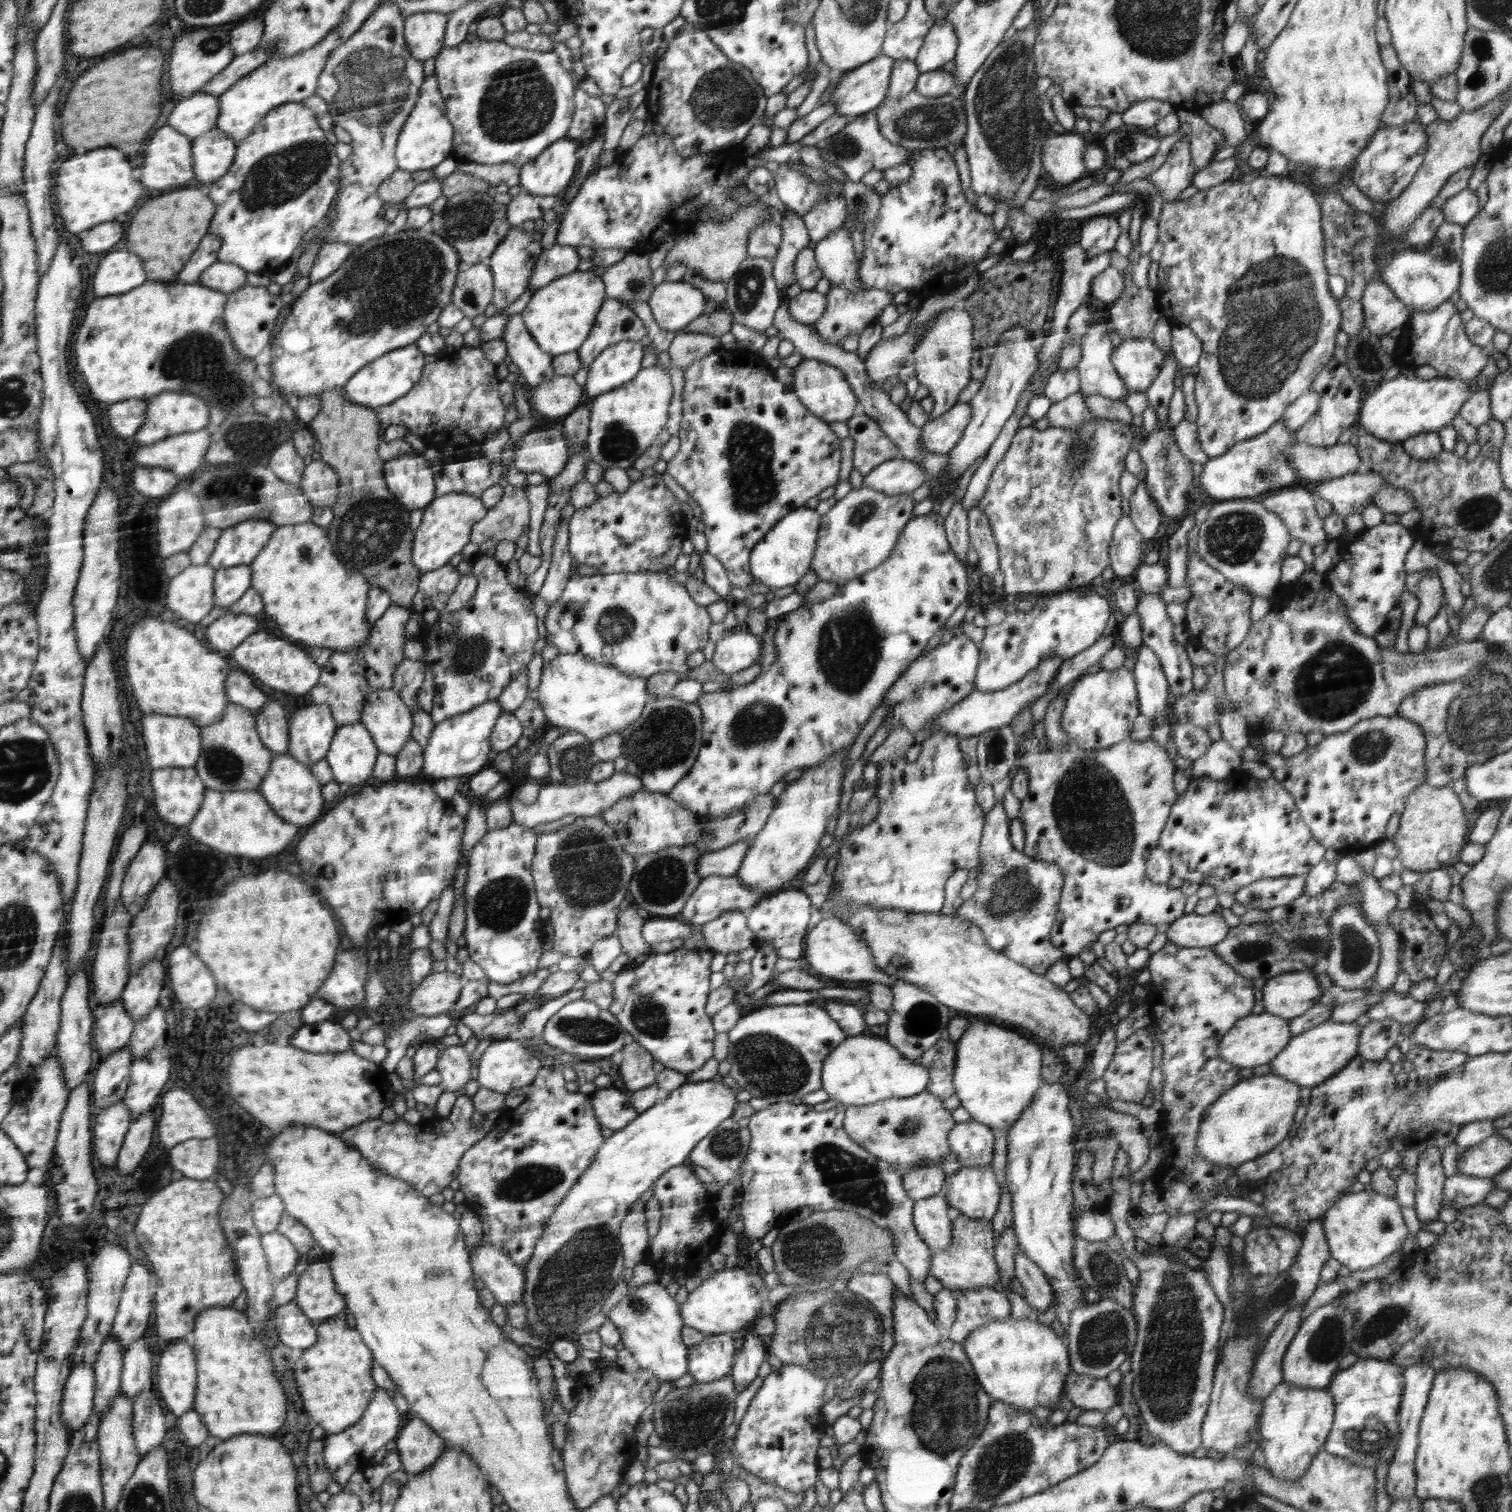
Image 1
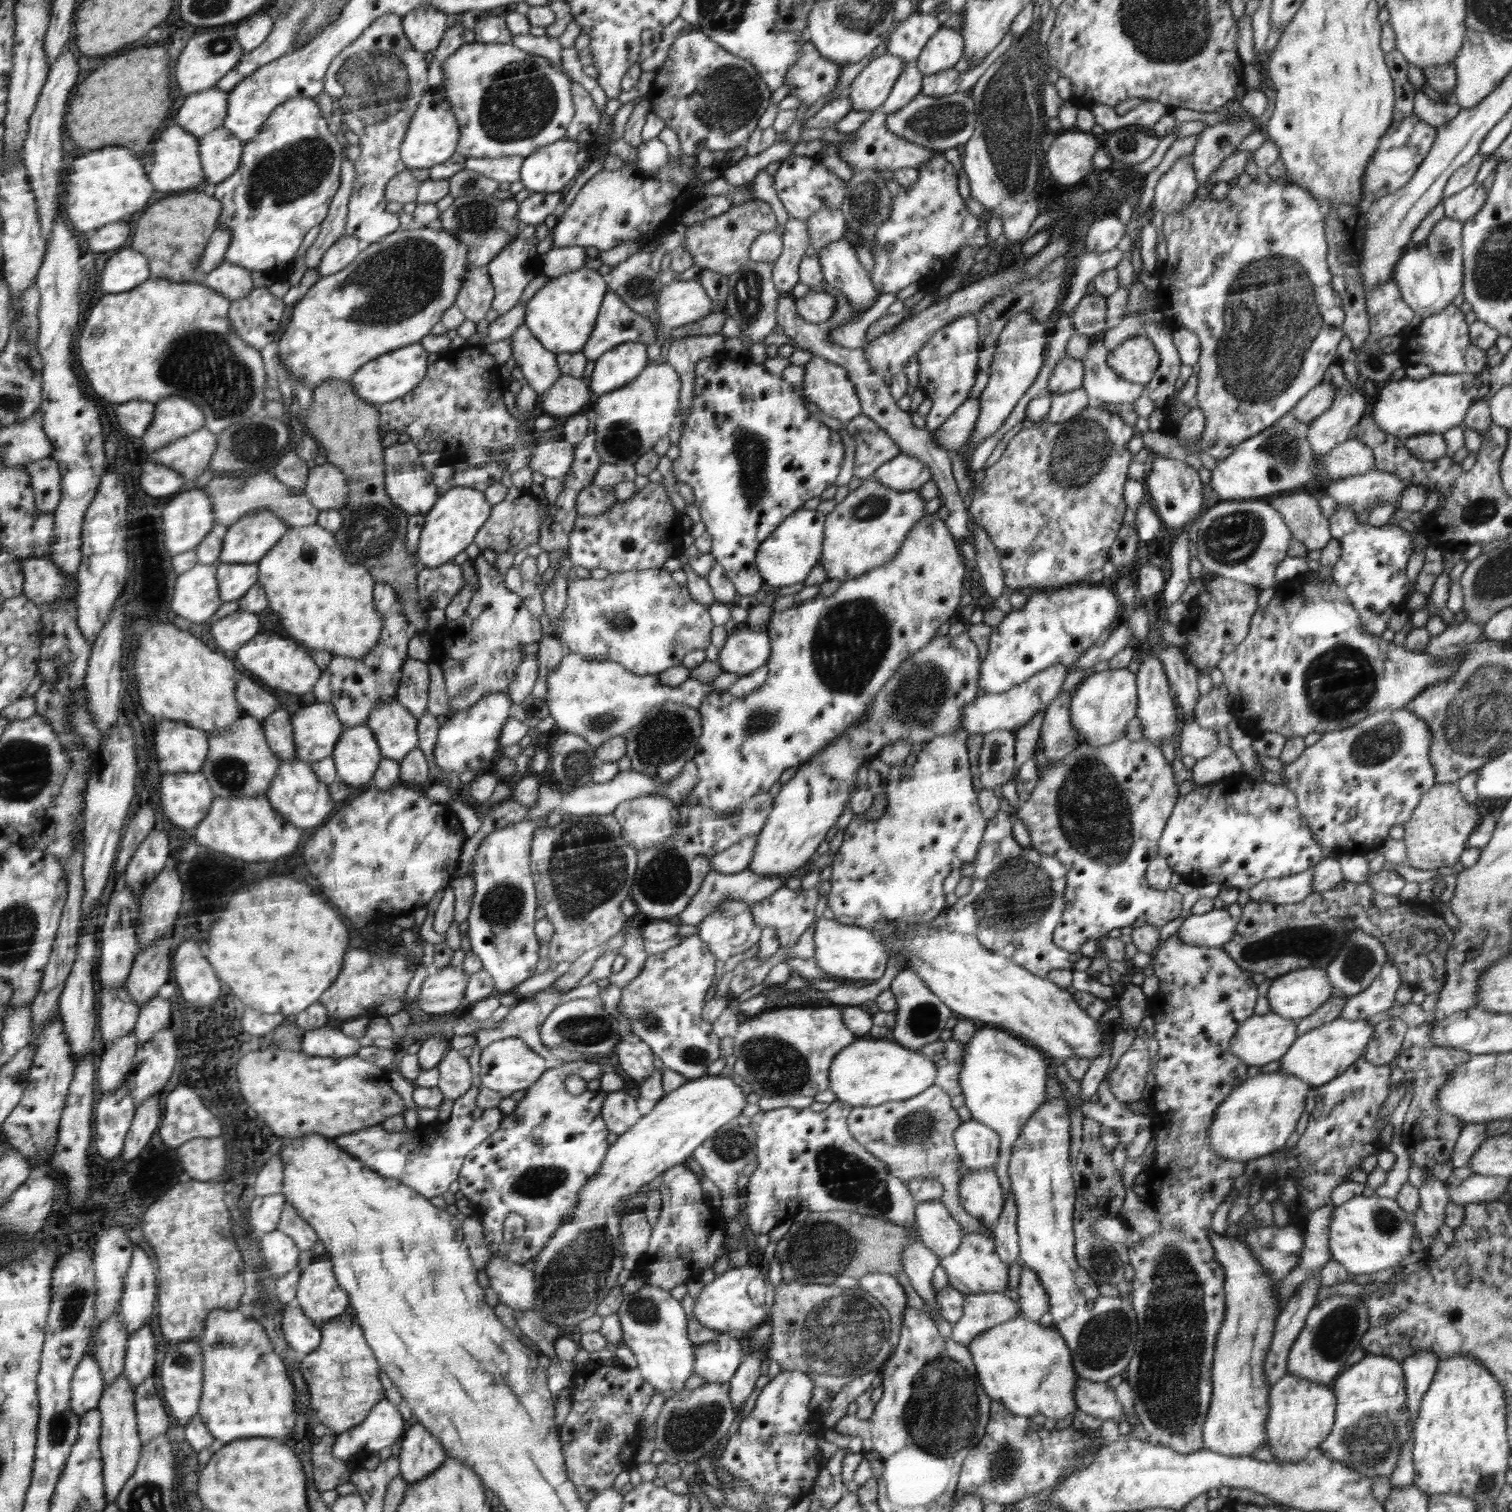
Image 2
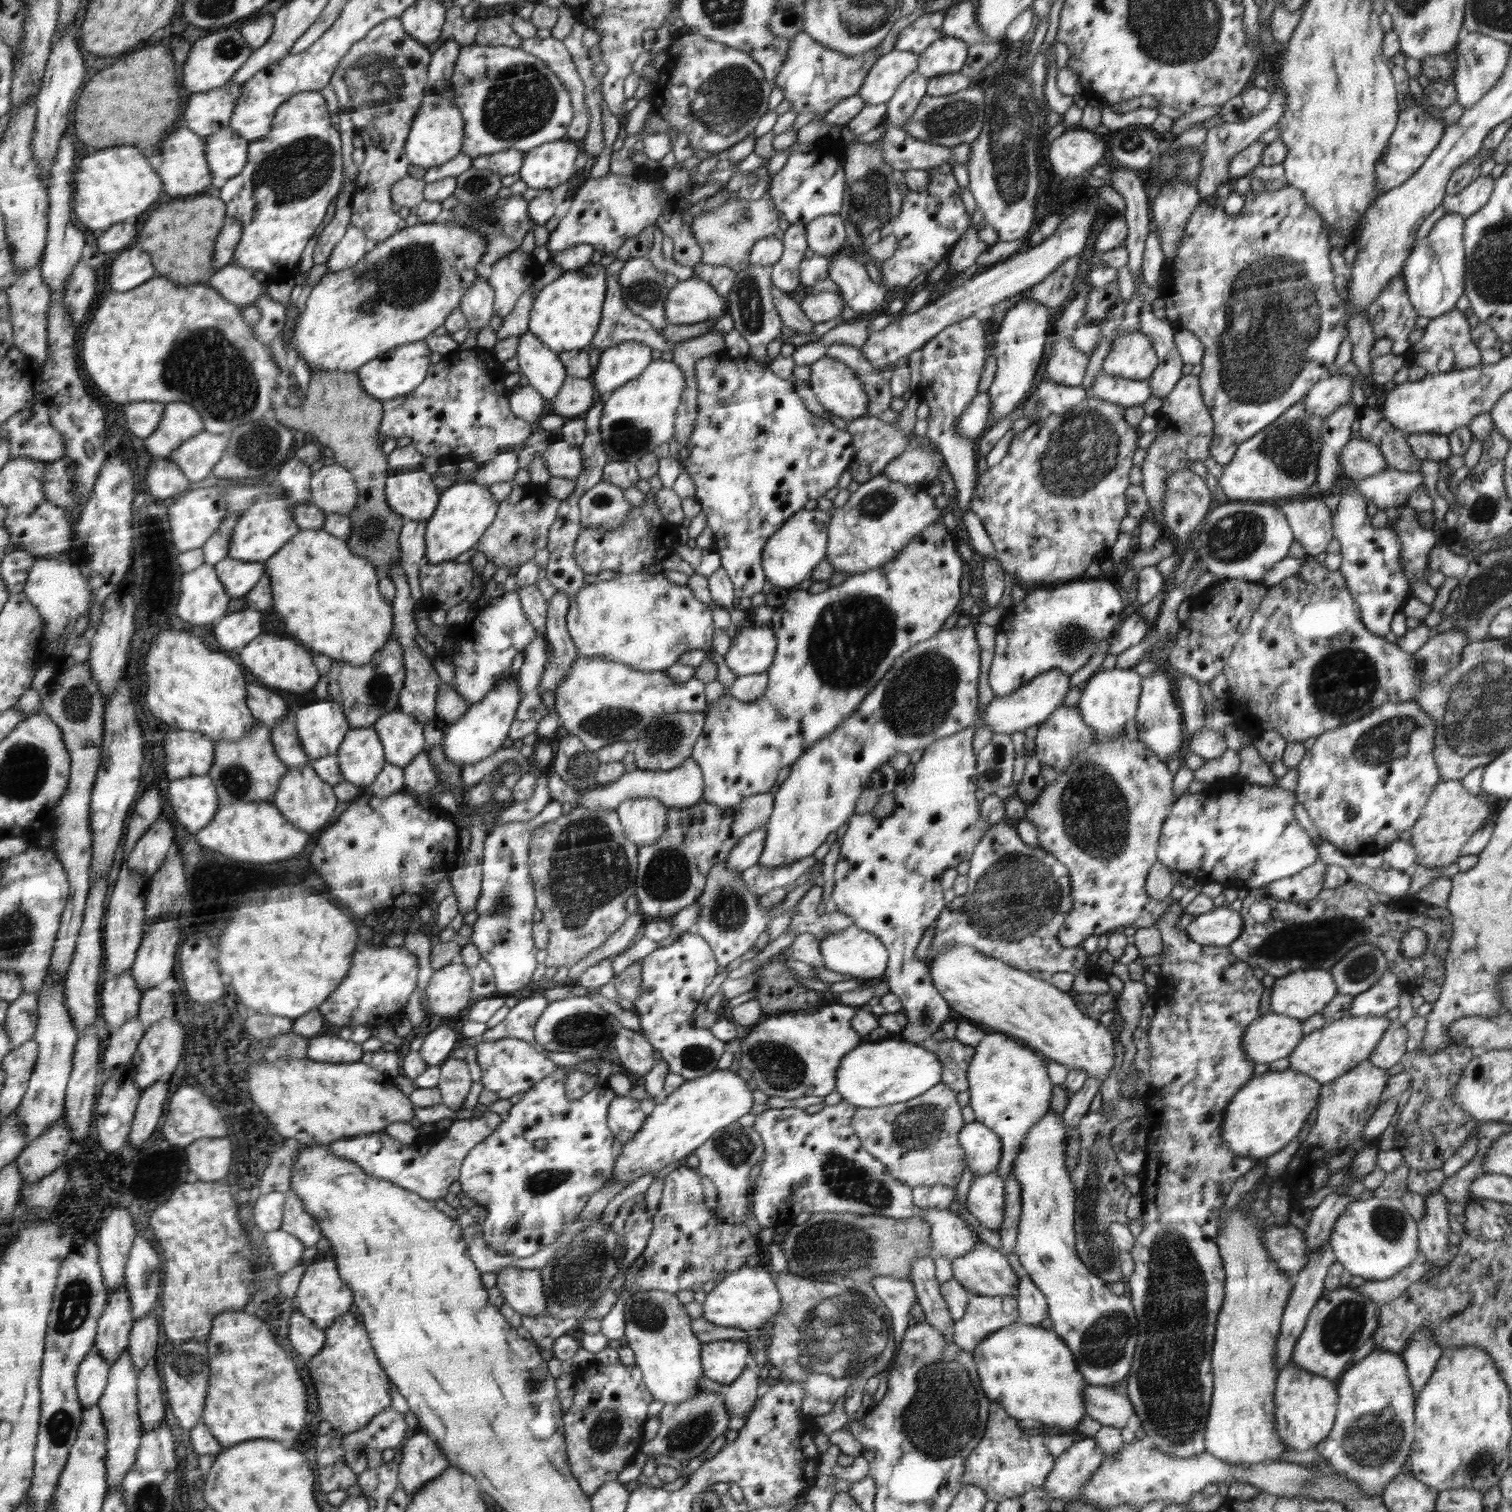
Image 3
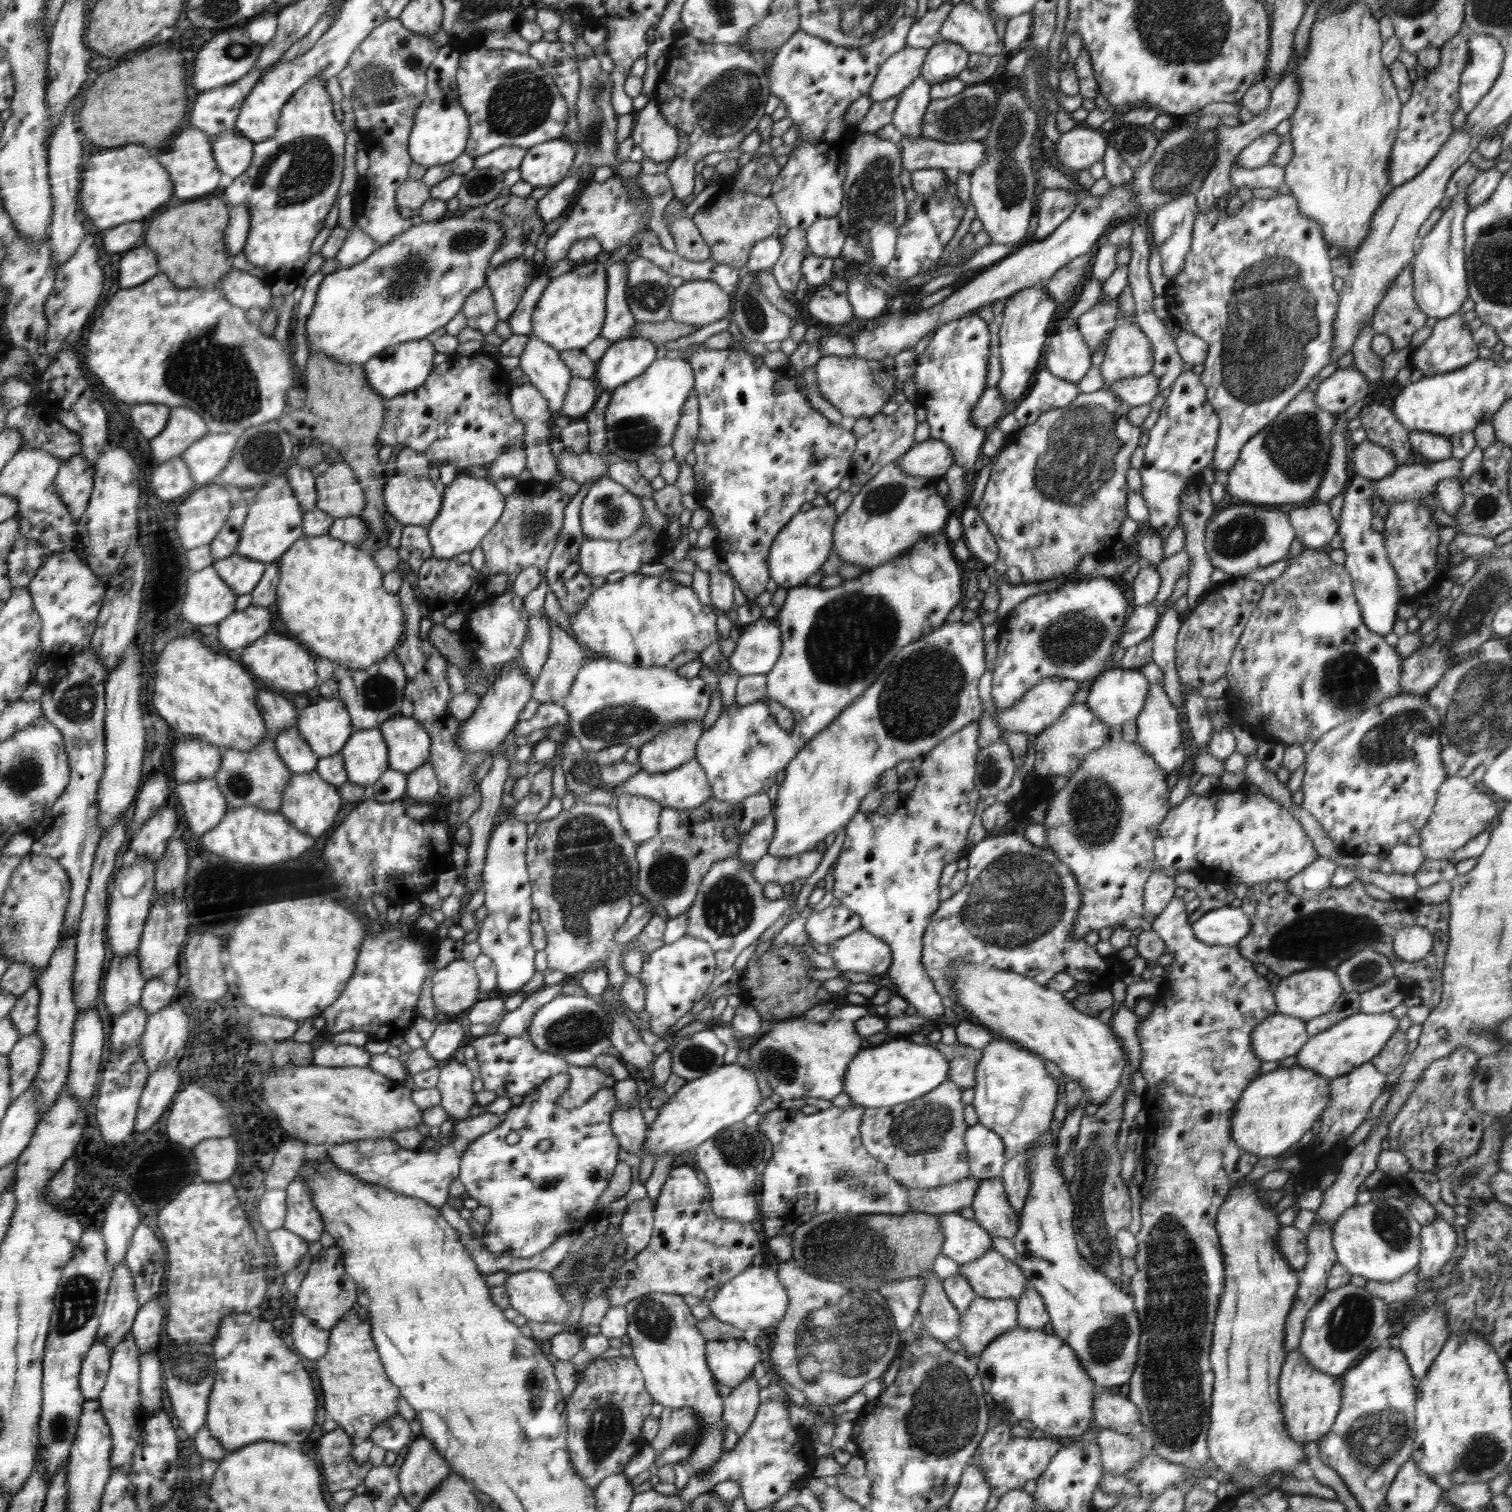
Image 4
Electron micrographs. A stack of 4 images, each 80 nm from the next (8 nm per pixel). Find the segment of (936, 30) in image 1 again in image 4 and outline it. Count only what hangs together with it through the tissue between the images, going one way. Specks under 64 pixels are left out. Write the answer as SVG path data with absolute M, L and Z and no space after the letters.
M938 41L928 49L921 66L921 75L931 84L949 81L966 68L969 52L965 46Z

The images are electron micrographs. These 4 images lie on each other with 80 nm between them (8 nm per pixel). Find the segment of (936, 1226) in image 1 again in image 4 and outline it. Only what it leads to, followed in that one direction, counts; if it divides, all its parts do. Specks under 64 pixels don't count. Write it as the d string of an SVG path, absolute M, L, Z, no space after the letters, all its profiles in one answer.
M960 1212L942 1213L937 1217L944 1235L941 1253L954 1262L961 1265L993 1249L992 1236L974 1218L966 1219Z

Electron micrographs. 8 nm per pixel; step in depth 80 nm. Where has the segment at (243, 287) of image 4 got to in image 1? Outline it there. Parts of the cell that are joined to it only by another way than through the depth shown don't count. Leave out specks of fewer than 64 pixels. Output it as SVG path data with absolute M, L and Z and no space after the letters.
M218 260L200 274L197 282L229 295L246 285L246 272L241 266Z

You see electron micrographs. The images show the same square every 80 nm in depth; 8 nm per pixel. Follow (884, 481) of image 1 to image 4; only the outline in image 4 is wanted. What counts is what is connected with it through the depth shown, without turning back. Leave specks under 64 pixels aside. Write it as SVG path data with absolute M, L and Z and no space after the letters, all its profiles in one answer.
M935 438L914 444L901 458L900 471L914 477L940 477L954 464L949 445Z

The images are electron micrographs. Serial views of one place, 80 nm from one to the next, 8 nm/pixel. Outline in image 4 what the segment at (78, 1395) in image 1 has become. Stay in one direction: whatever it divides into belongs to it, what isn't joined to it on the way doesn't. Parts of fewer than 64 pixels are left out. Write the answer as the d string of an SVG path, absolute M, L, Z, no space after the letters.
M97 1340L81 1366L80 1385L85 1400L97 1400L112 1368L113 1352Z

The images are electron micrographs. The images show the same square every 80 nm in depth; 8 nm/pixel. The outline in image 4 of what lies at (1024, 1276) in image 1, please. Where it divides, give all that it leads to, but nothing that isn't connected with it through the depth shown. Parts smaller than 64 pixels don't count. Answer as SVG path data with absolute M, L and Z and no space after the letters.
M1026 1286L1017 1302L1018 1328L1043 1330L1050 1319L1042 1298L1034 1287Z

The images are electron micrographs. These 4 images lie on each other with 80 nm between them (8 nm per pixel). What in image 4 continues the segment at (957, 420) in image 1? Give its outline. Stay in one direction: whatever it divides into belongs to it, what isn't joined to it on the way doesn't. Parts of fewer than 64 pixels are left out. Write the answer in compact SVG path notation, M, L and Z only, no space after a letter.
M998 386L987 388L980 400L978 400L978 404L974 406L971 421L978 428L991 429L1003 418L1004 412L1006 412L1005 409L1006 403L1004 403L1004 399L1000 395Z

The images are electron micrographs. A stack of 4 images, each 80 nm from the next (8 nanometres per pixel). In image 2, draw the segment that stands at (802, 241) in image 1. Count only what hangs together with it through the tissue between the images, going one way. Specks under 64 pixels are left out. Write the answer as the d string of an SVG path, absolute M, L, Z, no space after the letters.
M789 218L785 223L785 230L781 234L783 249L780 256L771 263L772 278L780 294L788 294L798 285L798 264L806 256L809 230L807 221Z

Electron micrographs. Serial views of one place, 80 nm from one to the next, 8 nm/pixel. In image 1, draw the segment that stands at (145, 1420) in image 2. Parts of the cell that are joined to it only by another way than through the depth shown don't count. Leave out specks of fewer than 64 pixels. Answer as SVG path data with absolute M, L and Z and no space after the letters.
M152 1387L133 1399L133 1438L140 1456L160 1446L167 1433L167 1416L162 1413L159 1393Z

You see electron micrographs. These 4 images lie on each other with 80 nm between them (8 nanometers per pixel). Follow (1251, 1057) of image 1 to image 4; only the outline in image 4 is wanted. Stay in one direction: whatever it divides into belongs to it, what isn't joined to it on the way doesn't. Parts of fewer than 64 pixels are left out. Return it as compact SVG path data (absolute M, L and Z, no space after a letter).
M1276 1012L1254 1027L1251 1046L1256 1058L1274 1062L1294 1056L1309 1038L1306 1021Z

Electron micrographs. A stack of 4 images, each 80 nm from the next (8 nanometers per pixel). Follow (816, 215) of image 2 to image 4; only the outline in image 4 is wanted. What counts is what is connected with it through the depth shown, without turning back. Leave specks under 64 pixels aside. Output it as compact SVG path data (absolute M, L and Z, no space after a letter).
M837 216L818 218L806 230L812 255L836 258L841 254L846 235Z

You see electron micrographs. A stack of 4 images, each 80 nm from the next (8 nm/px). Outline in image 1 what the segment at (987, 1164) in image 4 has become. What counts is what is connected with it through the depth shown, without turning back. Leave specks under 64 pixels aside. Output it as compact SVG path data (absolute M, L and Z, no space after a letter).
M974 1120L956 1123L947 1139L950 1150L963 1167L977 1167L992 1162L995 1136L991 1126Z

